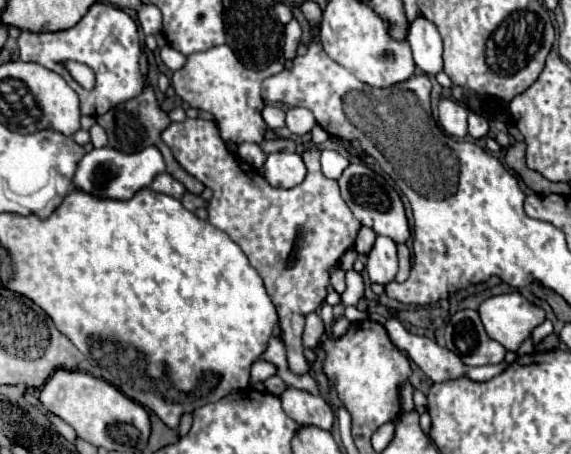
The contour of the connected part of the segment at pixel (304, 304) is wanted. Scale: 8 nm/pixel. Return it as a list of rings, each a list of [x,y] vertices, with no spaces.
[[[184,119],[182,123],[172,123],[164,133],[162,141],[170,147],[174,159],[200,183],[212,189],[212,199],[206,205],[208,211],[208,223],[212,223],[216,229],[224,231],[238,247],[244,251],[252,267],[260,273],[266,291],[272,299],[272,303],[278,309],[280,327],[284,331],[284,345],[288,353],[288,367],[296,375],[306,375],[310,371],[310,365],[304,357],[304,345],[302,334],[305,326],[305,317],[322,305],[322,301],[328,295],[328,279],[330,279],[330,267],[340,263],[340,257],[346,249],[354,245],[360,221],[352,215],[348,205],[342,201],[338,183],[332,179],[326,179],[320,171],[320,153],[318,151],[306,151],[304,163],[308,167],[306,179],[292,187],[292,189],[276,189],[270,187],[270,183],[248,163],[238,159],[234,153],[228,151],[226,143],[220,139],[220,131],[214,121],[210,119]]]

